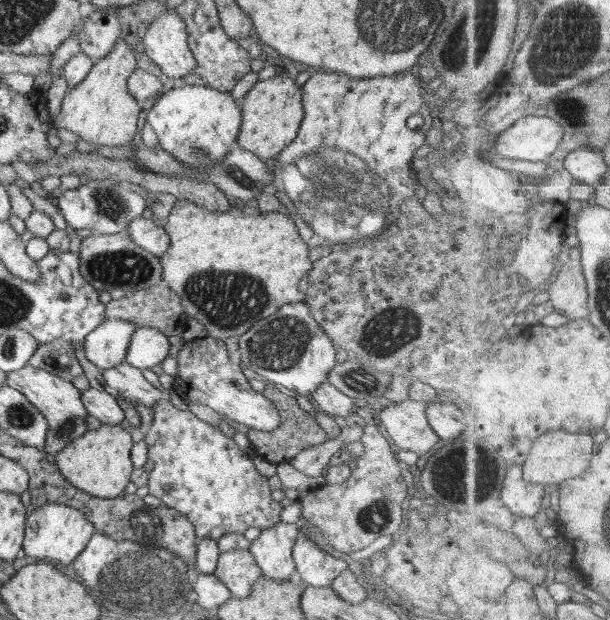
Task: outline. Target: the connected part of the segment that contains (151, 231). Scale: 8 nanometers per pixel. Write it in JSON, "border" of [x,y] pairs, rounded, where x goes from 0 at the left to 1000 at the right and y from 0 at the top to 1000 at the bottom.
{"border":[[[234,348],[211,358],[211,382],[236,403],[266,413],[277,398],[277,381],[269,365]]]}

